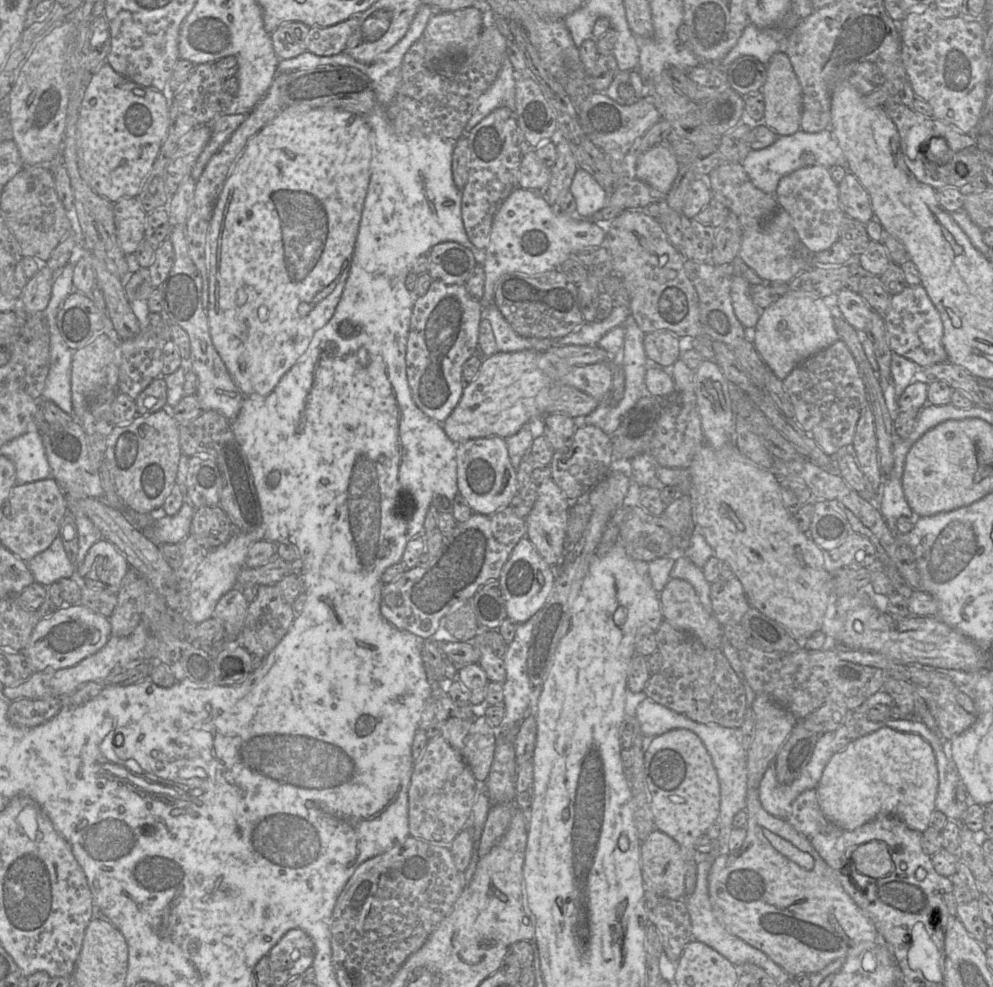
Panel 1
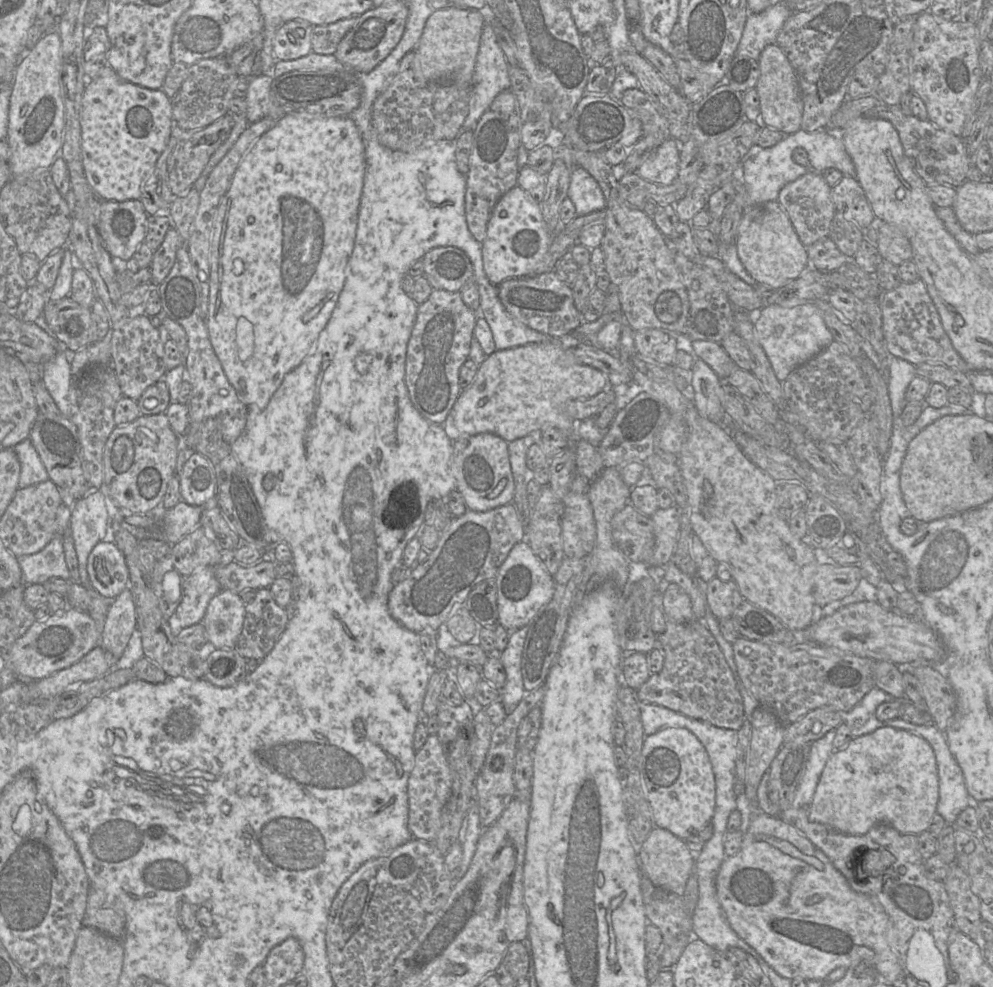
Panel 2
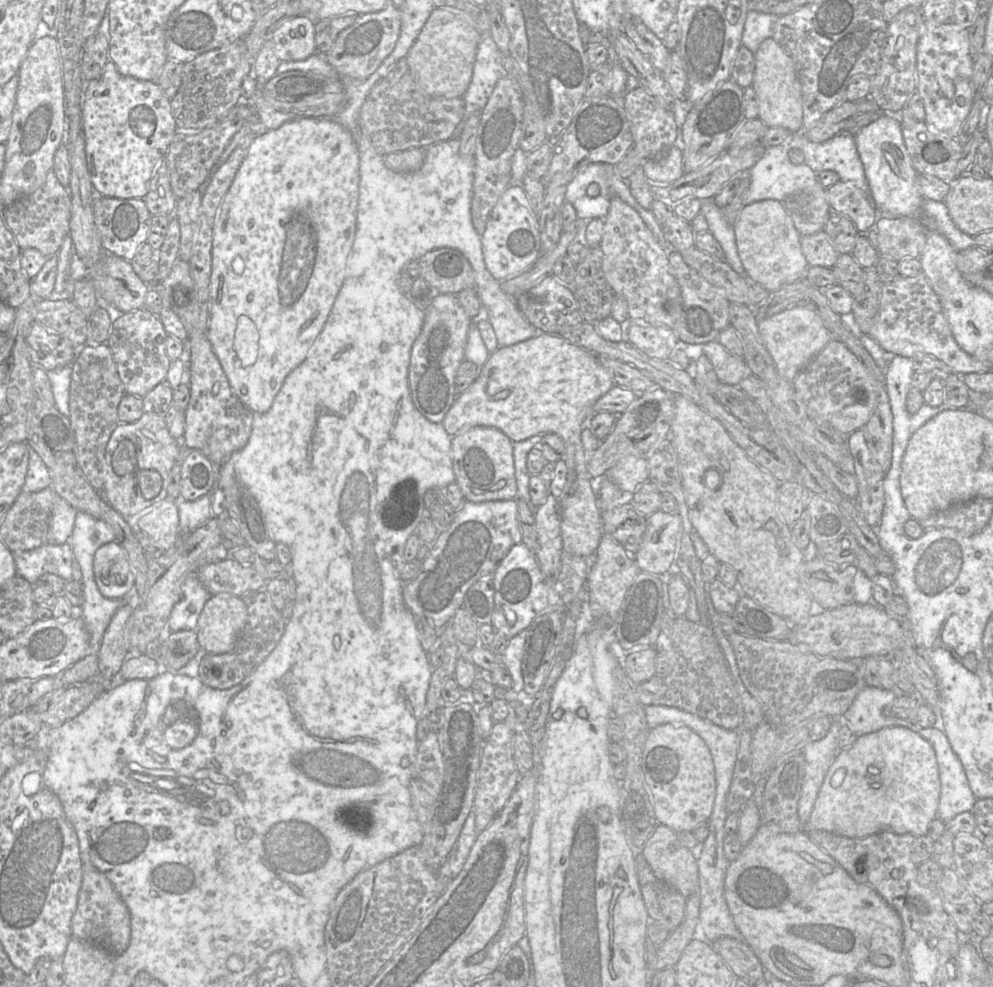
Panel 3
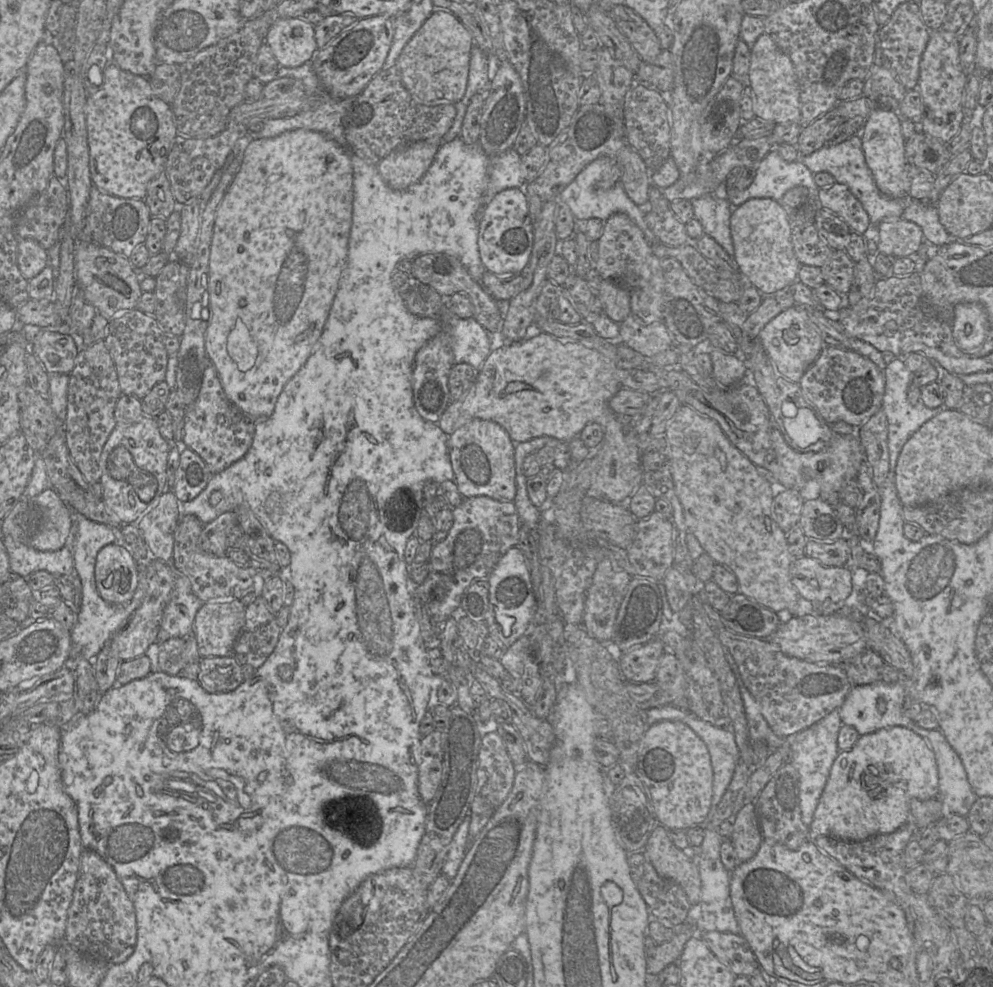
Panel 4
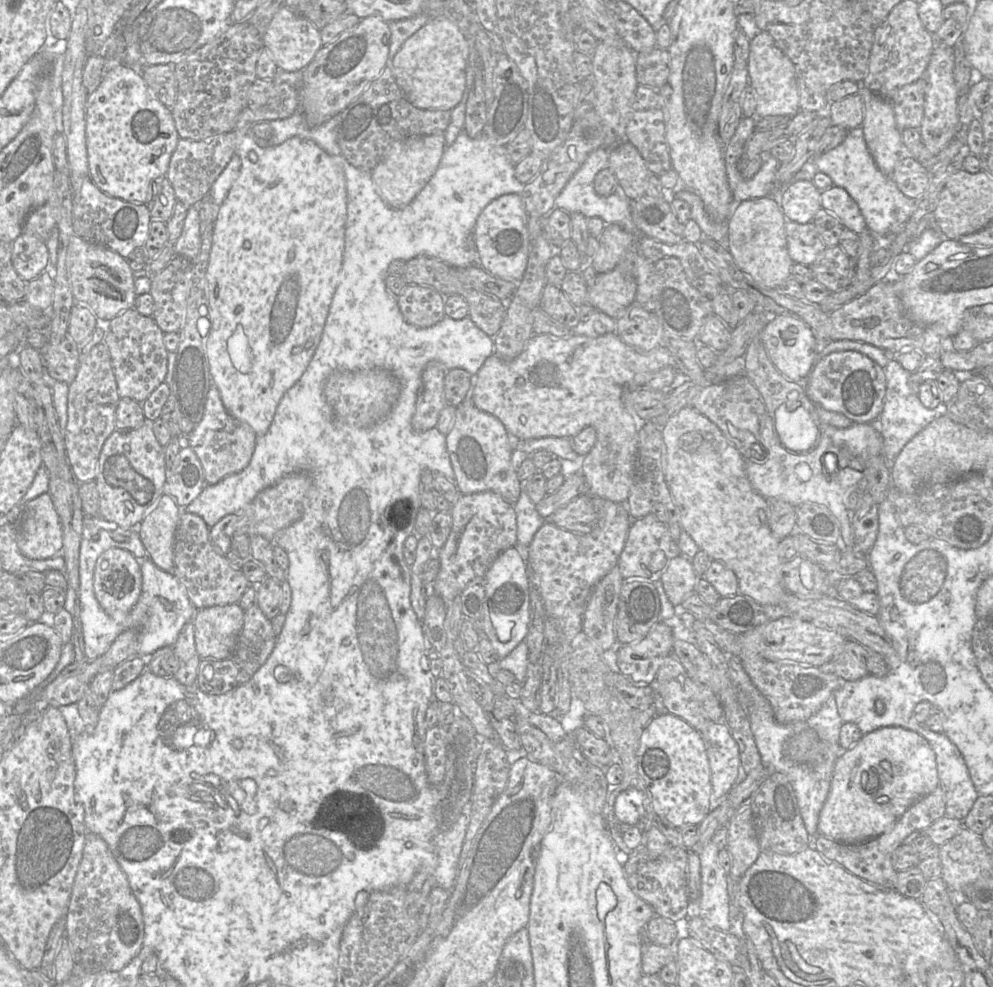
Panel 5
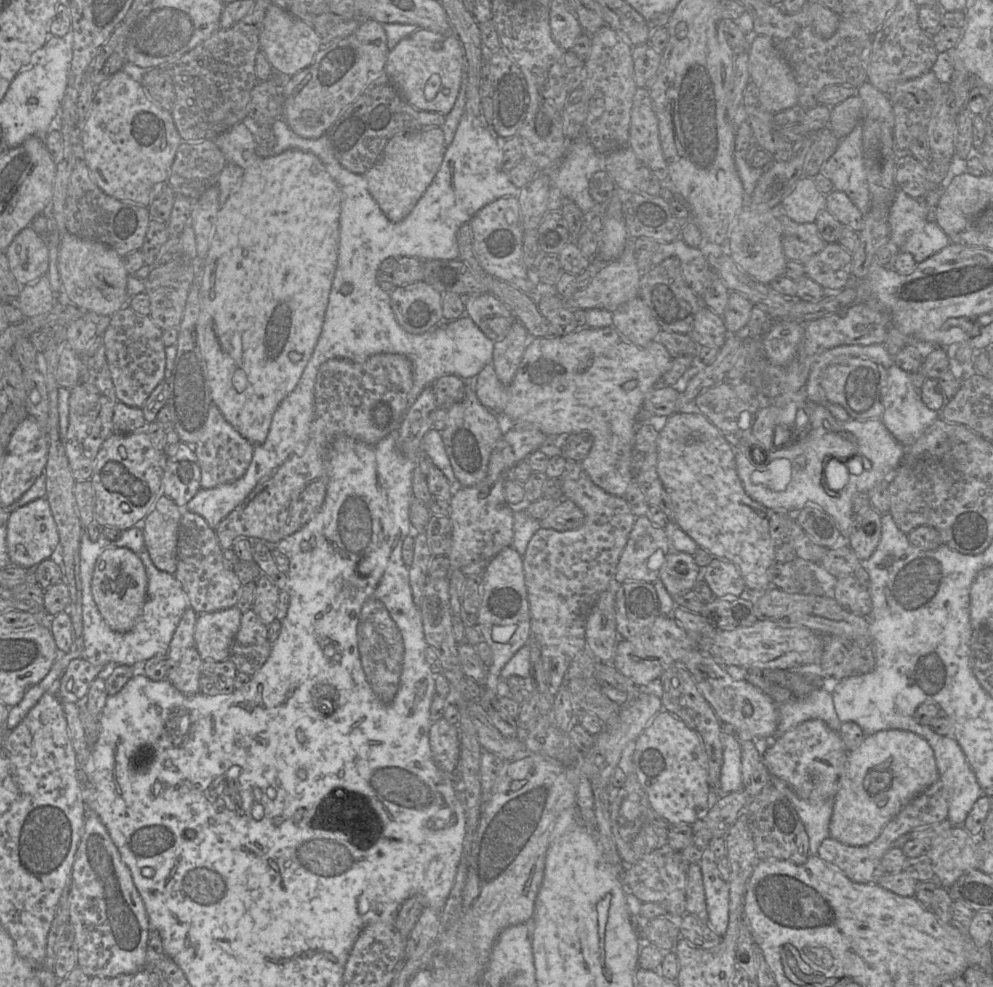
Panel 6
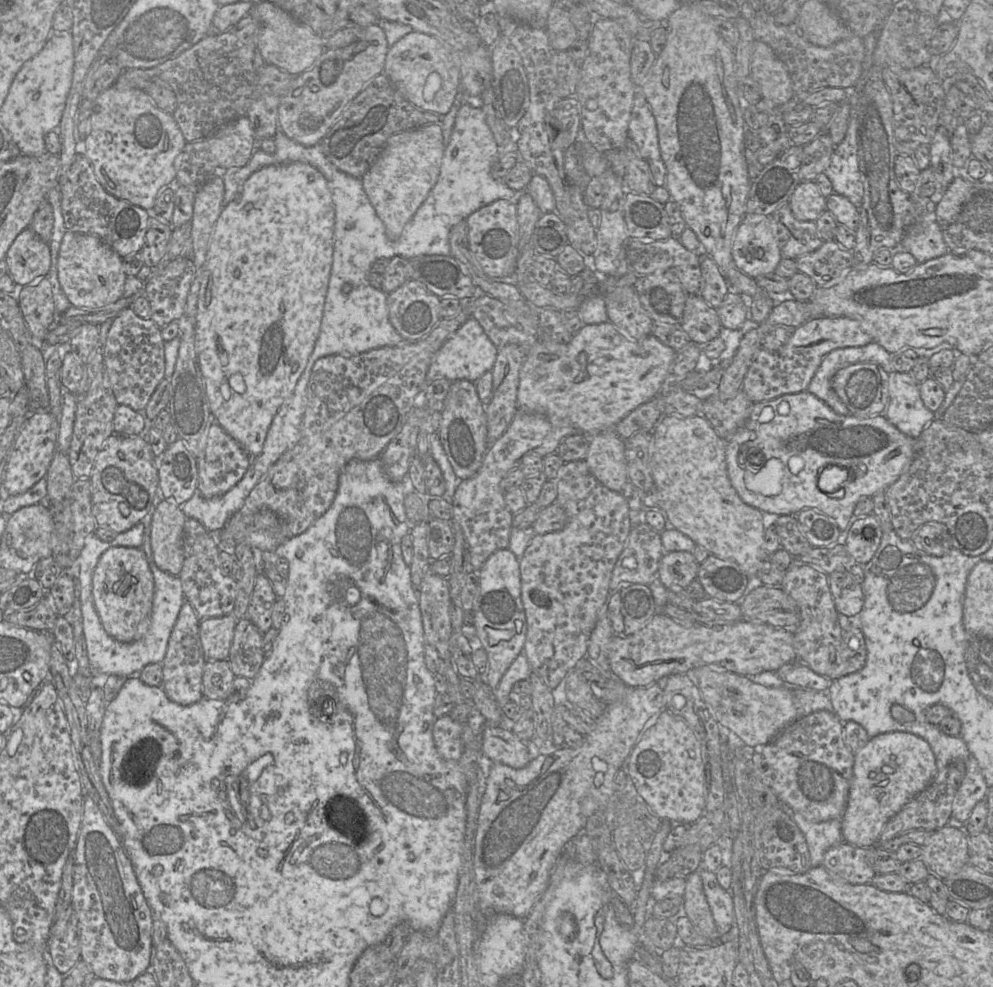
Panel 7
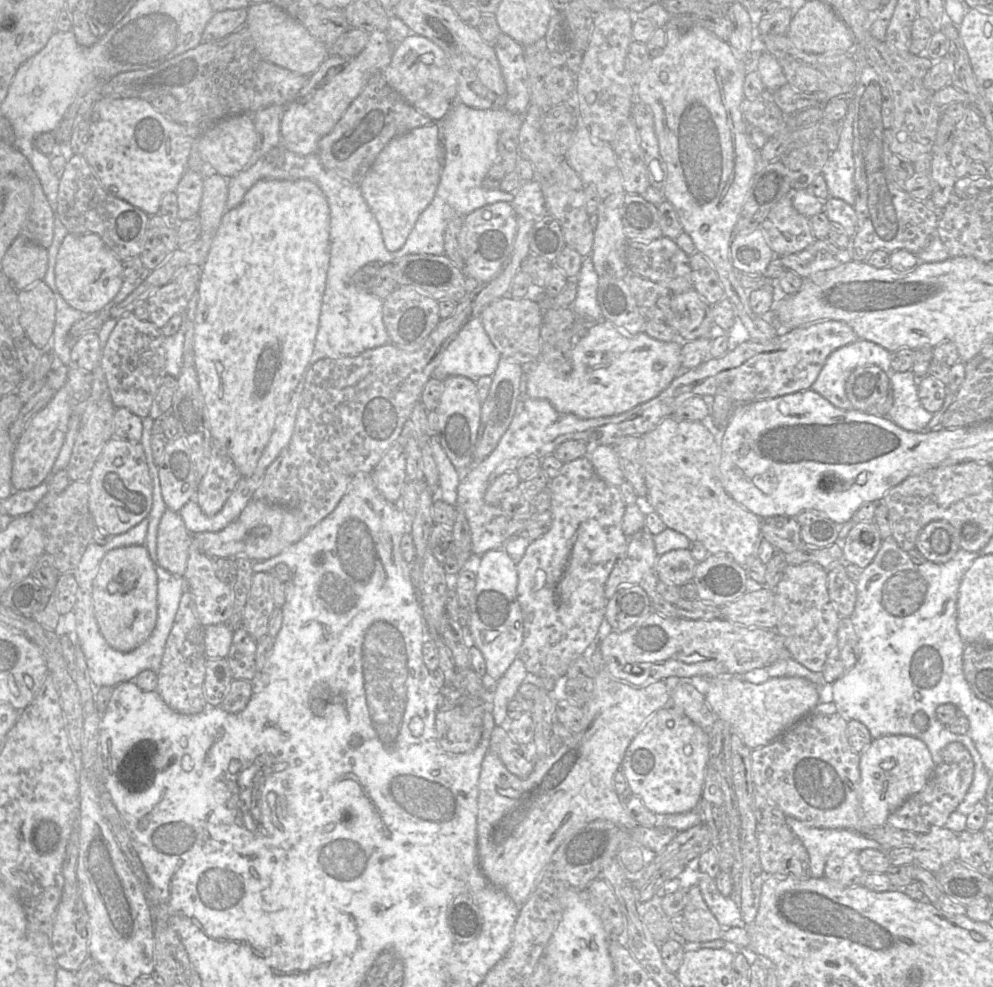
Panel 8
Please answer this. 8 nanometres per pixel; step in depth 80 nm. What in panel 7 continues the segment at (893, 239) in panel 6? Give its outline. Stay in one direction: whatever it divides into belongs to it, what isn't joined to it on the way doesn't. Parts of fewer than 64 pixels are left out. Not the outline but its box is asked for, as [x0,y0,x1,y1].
[898,211,948,263]

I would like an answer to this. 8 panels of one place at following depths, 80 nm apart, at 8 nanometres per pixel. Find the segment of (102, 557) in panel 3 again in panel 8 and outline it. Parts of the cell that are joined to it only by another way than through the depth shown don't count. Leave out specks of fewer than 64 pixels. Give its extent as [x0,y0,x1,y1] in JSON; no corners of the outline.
[93,545,157,652]

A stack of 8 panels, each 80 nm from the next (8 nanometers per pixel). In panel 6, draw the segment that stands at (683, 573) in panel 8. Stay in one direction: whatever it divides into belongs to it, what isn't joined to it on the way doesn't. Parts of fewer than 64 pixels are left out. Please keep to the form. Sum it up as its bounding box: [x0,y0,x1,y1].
[659,551,701,597]

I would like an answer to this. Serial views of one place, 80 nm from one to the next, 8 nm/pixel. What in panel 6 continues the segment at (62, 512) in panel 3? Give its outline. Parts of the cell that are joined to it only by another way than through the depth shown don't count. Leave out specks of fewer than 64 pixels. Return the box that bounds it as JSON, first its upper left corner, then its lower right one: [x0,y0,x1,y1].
[6,497,60,570]

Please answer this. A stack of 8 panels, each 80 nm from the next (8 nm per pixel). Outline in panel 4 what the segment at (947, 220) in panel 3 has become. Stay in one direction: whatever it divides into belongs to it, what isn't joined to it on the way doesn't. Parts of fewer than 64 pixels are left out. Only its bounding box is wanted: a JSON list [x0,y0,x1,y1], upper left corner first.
[901,200,959,248]

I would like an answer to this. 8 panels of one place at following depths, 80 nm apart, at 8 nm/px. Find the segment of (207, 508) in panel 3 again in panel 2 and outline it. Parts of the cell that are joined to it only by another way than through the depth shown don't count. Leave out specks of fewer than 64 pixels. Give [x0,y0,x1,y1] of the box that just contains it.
[130,499,203,545]

